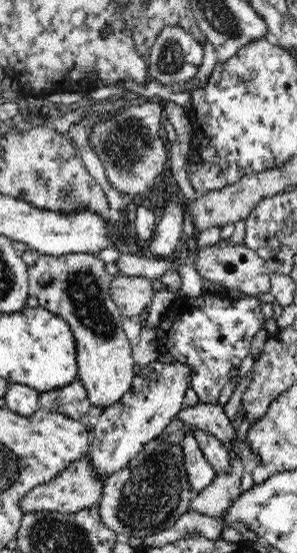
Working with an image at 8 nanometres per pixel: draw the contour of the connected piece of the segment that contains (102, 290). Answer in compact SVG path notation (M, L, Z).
M68 253L60 256L56 255L47 255L47 254L39 254L39 258L36 261L34 266L28 268L28 276L29 276L29 296L36 296L38 298L38 302L40 307L48 312L52 313L54 316L61 318L66 322L66 324L70 327L72 331L75 345L76 345L76 362L77 362L77 376L82 381L84 387L86 387L86 391L88 391L88 399L92 405L96 406L112 406L115 402L118 402L126 394L134 380L134 365L135 362L133 360L133 346L130 344L130 339L126 337L126 333L124 332L124 327L122 327L122 315L120 309L117 307L117 304L112 299L112 295L110 295L110 288L112 288L112 280L114 280L114 275L112 275L106 269L106 263L98 257L97 254L90 253Z

